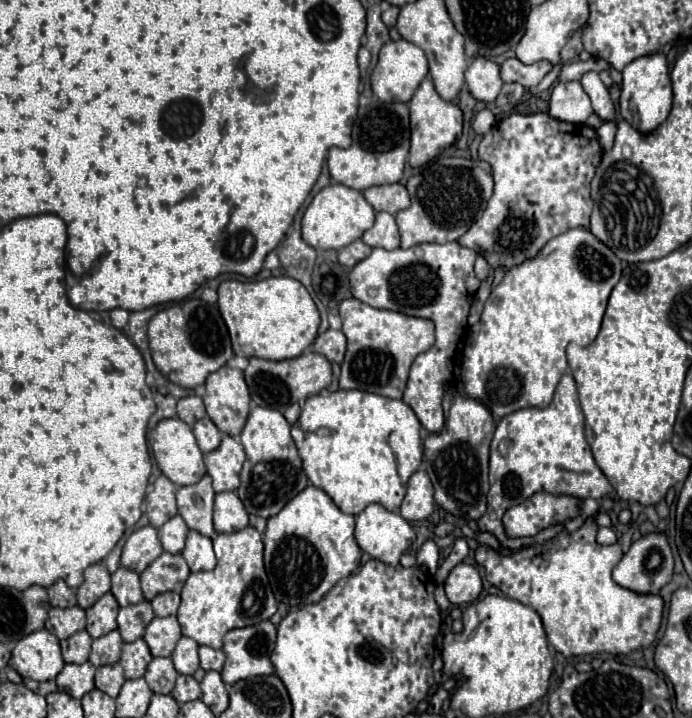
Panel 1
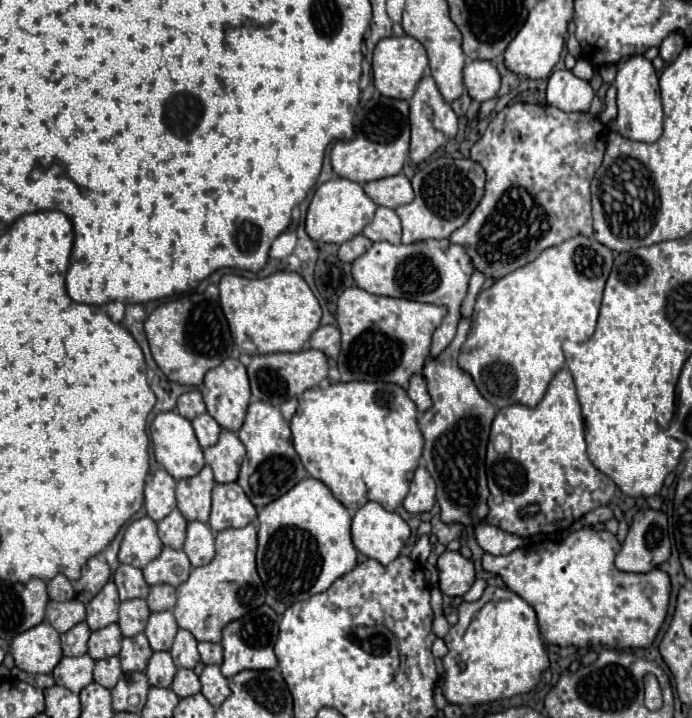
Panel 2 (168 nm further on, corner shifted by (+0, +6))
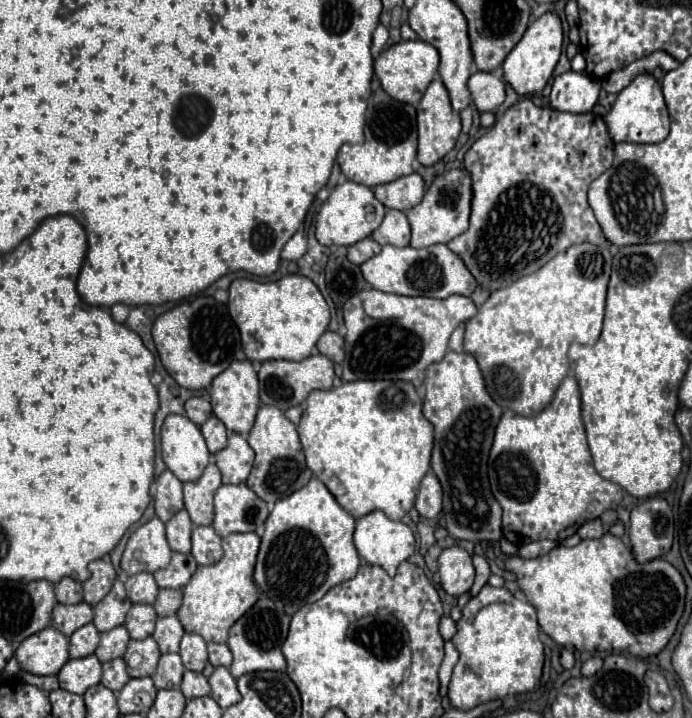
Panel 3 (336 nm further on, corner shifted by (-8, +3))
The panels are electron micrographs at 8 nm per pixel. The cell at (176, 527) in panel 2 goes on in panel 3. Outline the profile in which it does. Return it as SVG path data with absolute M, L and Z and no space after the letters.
M186 509L178 511L168 523L166 523L166 537L172 551L178 553L190 553L190 535L192 535L192 521Z

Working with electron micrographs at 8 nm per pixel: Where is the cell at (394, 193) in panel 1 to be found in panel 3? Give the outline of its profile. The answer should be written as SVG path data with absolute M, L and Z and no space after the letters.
M410 173L396 181L378 185L374 189L374 195L388 209L410 211L424 197L424 179L418 173Z

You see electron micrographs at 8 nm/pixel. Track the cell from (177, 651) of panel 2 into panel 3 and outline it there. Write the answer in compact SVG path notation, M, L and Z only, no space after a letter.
M186 633L182 637L182 643L180 643L180 657L182 657L186 669L202 671L208 663L206 641L196 633Z

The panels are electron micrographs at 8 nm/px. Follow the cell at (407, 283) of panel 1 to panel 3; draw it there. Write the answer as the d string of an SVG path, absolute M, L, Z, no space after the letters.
M384 245L382 251L368 259L362 265L364 279L380 291L396 293L396 295L426 295L436 299L446 299L454 293L470 295L476 289L476 279L466 269L460 257L452 253L446 245L432 245L426 249L414 249L414 247L394 247Z

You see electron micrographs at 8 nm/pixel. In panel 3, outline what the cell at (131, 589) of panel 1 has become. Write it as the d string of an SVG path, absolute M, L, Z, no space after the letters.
M138 573L126 579L126 593L132 603L154 603L158 591L152 573Z

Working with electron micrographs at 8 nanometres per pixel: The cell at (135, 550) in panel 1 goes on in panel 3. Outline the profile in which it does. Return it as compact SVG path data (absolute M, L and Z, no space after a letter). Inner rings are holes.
M154 517L148 523L140 525L128 539L120 567L126 571L126 575L136 575L140 571L154 573L158 569L168 567L168 561L172 557L172 551L166 541L164 523ZM134 551L140 551L140 557L134 555Z

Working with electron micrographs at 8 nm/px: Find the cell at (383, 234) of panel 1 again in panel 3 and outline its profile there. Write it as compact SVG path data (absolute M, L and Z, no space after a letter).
M388 209L382 225L372 233L372 239L380 245L406 247L410 243L410 225L404 211Z

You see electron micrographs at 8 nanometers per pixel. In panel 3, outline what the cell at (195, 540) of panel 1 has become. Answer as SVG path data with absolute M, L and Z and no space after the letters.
M208 525L208 527L194 527L192 531L192 557L198 561L198 565L212 565L220 561L222 547L220 547L220 535Z

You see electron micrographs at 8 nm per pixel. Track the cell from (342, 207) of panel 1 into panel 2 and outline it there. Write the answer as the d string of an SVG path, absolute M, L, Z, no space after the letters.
M332 178L324 182L316 192L308 206L306 214L306 234L314 242L330 242L342 244L364 230L364 226L374 218L376 204L366 196L364 188L346 178Z

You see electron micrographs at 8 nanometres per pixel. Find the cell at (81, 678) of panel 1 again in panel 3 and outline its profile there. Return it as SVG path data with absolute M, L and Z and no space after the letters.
M88 655L82 659L70 659L58 673L60 689L66 689L76 695L84 695L88 687L98 685L102 677L102 663L96 655Z

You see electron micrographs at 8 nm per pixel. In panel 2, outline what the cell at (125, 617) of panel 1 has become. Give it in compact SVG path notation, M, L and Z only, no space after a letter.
M124 600L120 604L118 626L124 636L136 636L144 630L148 616L150 616L150 608L146 600Z

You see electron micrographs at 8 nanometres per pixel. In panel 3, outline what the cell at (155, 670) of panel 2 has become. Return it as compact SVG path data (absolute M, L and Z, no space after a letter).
M166 653L160 657L158 669L152 675L156 689L176 689L182 683L184 665L178 653Z

